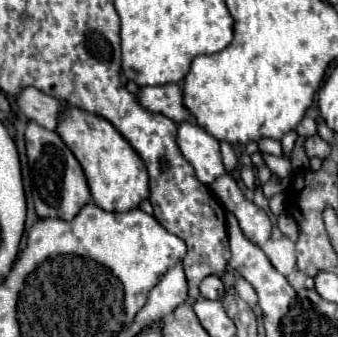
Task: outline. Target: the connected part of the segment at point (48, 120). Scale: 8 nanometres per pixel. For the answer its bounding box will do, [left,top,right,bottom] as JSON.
[16,88,62,130]

